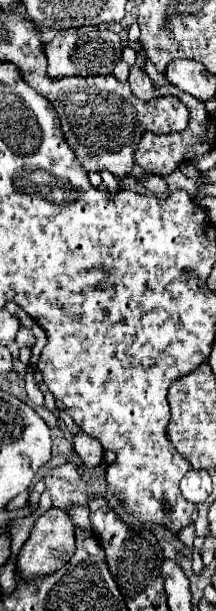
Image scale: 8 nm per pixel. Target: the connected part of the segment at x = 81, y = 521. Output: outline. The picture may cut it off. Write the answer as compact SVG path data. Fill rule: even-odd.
M72 506L70 510L68 510L68 514L72 514L72 522L76 524L76 526L82 526L84 530L90 530L92 532L92 526L90 526L90 510L88 508L84 508L84 506Z

